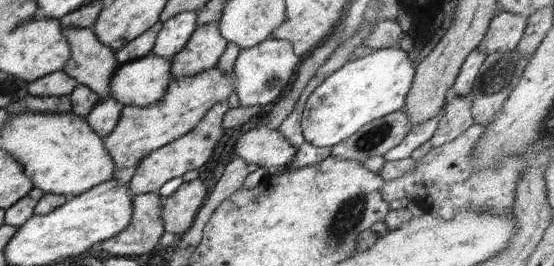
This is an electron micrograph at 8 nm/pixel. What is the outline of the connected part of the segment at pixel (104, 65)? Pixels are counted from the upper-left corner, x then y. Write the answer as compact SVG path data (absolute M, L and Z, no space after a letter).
M66 27L62 34L71 52L61 70L94 93L109 95L112 76L121 65L115 50L100 43L90 28Z

